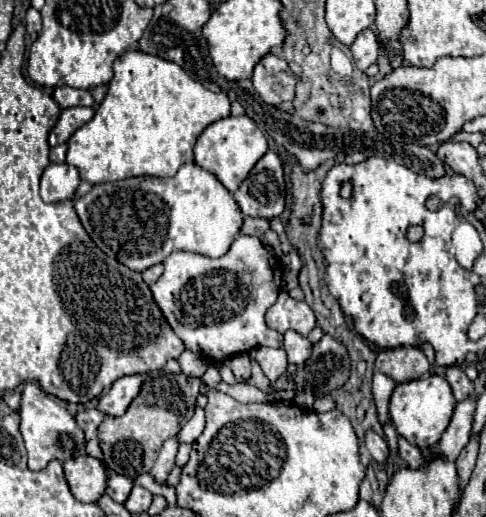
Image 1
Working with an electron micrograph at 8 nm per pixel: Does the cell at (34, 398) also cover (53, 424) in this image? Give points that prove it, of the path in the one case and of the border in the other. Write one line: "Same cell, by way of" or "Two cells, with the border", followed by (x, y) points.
Same cell, by way of (47, 410)

